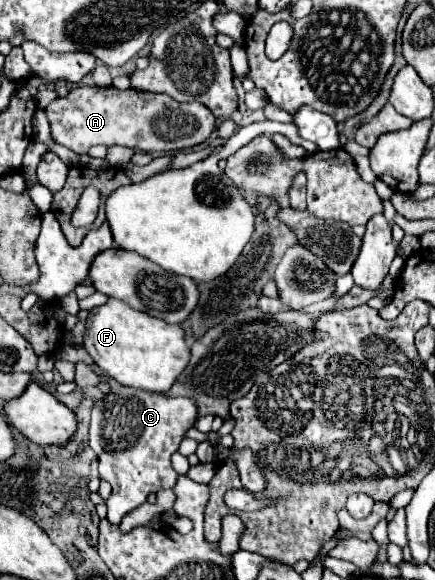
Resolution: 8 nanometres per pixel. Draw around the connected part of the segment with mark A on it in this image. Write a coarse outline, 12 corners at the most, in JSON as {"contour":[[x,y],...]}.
{"contour":[[79,86],[45,114],[55,142],[175,152],[215,116],[167,94]]}

